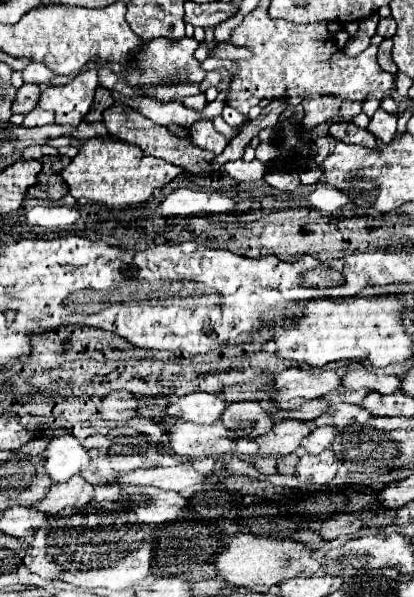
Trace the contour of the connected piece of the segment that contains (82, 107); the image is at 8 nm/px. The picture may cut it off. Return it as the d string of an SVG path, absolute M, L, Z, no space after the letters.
M95 69L83 71L67 85L43 89L39 97L39 107L45 111L53 111L57 115L55 117L57 125L67 123L77 127L89 113L97 87L99 87L97 71Z

